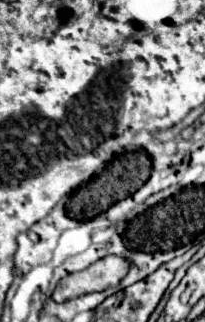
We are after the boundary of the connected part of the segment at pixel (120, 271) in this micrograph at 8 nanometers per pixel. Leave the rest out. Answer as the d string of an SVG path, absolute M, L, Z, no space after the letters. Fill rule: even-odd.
M116 255L102 257L96 263L92 263L90 267L86 267L84 271L72 273L66 279L62 279L56 285L52 299L56 303L64 303L68 299L74 299L74 297L80 297L86 293L116 287L120 283L120 279L126 275L126 271L128 271L126 259L116 257Z

